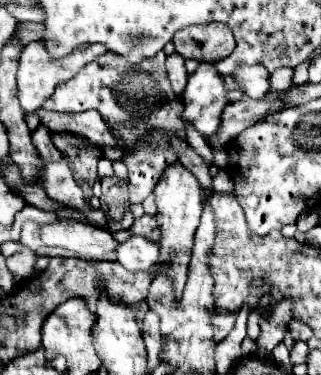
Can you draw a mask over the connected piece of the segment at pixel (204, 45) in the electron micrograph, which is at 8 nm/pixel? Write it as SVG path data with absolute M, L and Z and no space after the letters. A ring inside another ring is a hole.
M212 22L206 26L188 26L174 34L176 52L198 62L218 62L232 54L236 42L226 24Z

